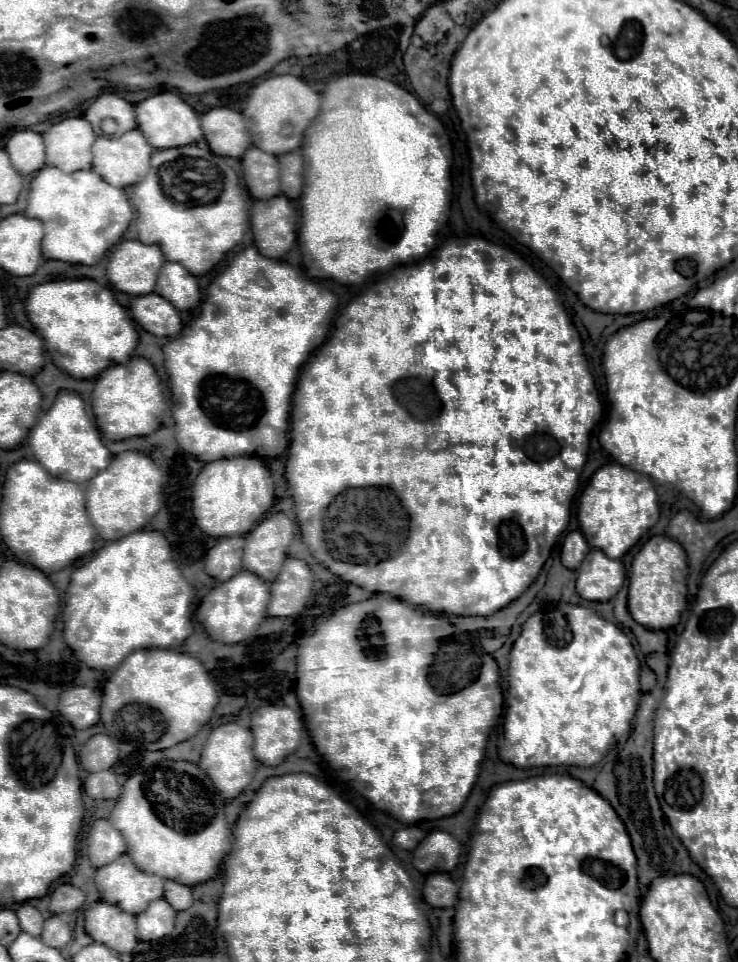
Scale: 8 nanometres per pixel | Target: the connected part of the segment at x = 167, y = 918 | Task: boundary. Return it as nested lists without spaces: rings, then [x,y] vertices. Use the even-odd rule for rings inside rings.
[[[161,897],[153,901],[143,913],[137,915],[137,939],[139,941],[157,941],[171,933],[177,911]]]

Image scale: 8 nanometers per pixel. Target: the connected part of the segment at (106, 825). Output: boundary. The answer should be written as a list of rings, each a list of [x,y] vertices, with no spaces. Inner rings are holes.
[[[97,819],[93,823],[87,837],[87,847],[89,847],[89,861],[95,869],[115,861],[115,857],[127,851],[123,835],[107,819]]]

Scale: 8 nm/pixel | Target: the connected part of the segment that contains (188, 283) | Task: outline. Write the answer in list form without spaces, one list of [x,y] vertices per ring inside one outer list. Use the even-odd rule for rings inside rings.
[[[165,261],[159,271],[155,293],[167,297],[179,311],[187,311],[199,305],[201,293],[197,285],[197,277],[191,275],[183,265],[175,261]]]

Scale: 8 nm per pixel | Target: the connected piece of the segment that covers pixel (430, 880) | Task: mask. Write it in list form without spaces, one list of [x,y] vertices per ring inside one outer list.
[[[431,873],[425,881],[423,897],[431,907],[453,907],[457,903],[457,885],[447,873]]]

